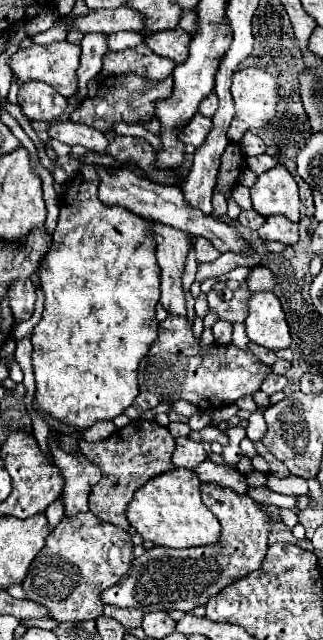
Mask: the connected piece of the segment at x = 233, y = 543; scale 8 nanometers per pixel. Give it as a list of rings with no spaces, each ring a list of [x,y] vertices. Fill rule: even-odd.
[[[202,482],[202,502],[220,518],[220,540],[210,546],[196,546],[186,550],[154,546],[132,562],[130,572],[114,586],[102,592],[104,604],[140,608],[142,612],[182,610],[190,612],[204,606],[212,596],[222,592],[228,584],[258,570],[266,550],[272,520],[262,506],[248,494],[238,494],[232,488]]]

